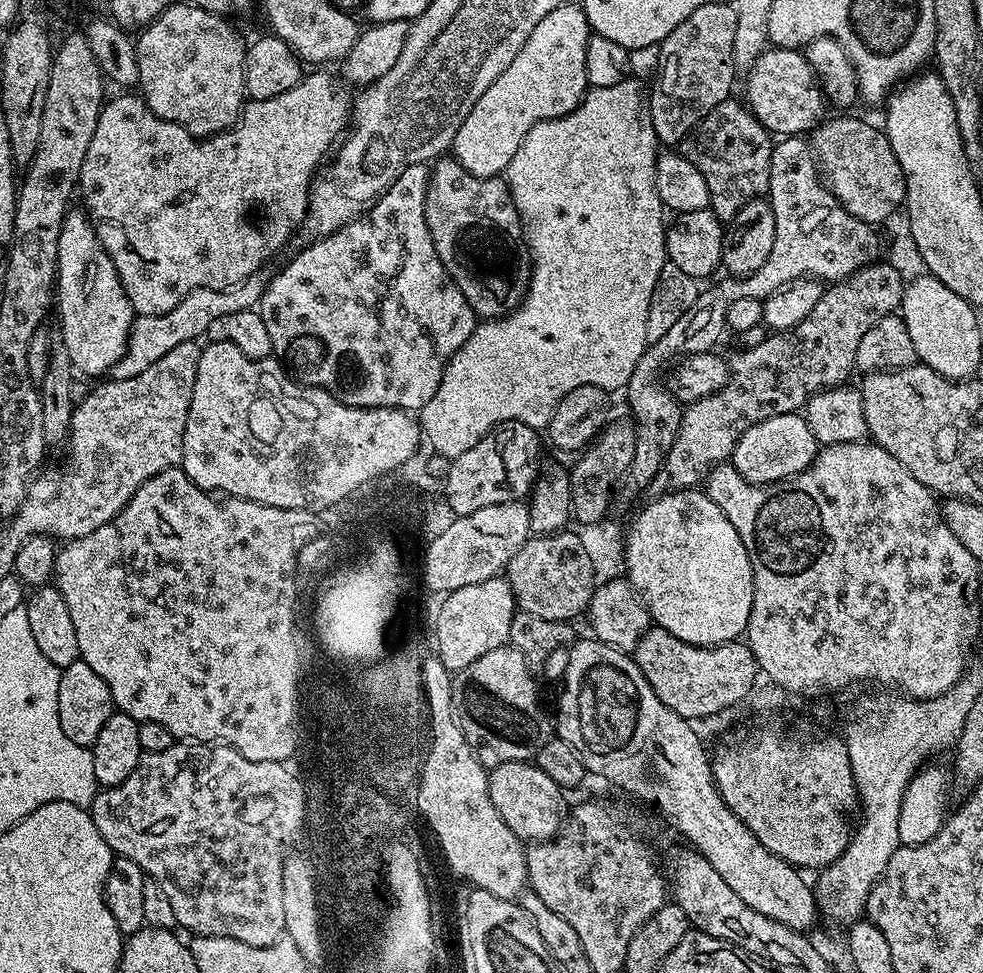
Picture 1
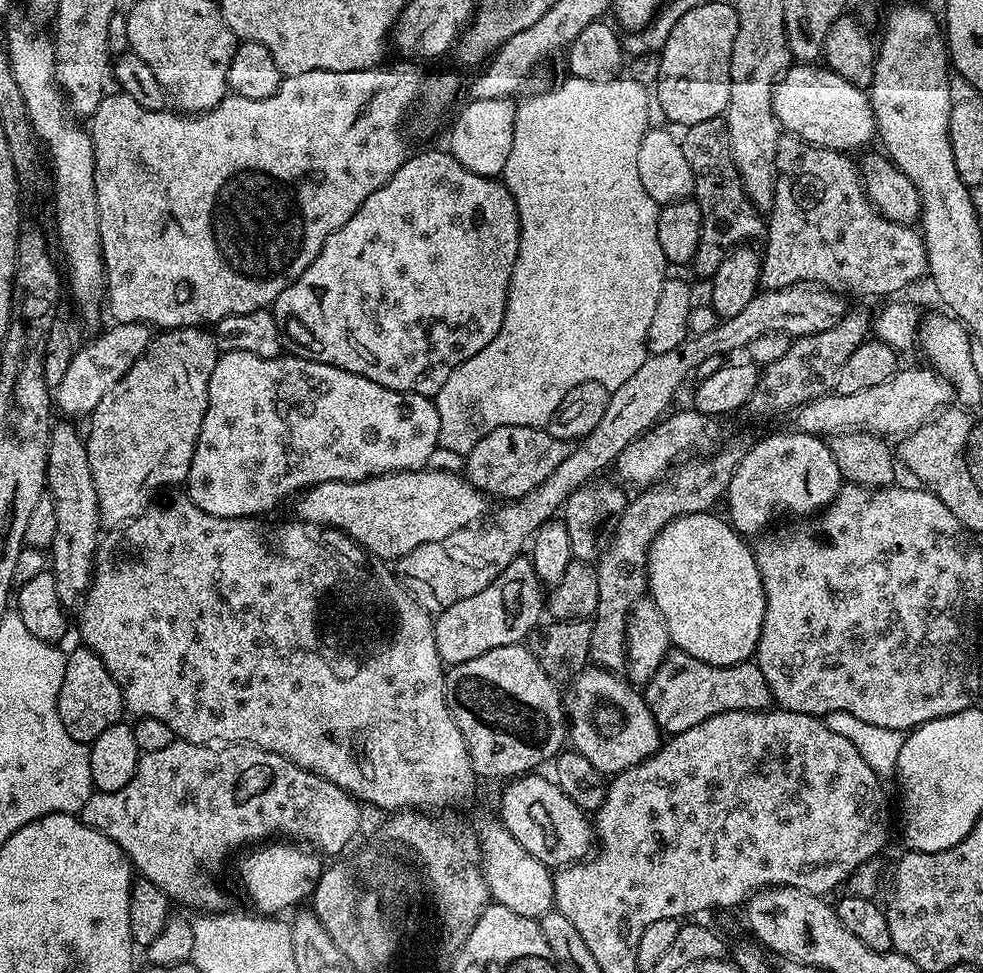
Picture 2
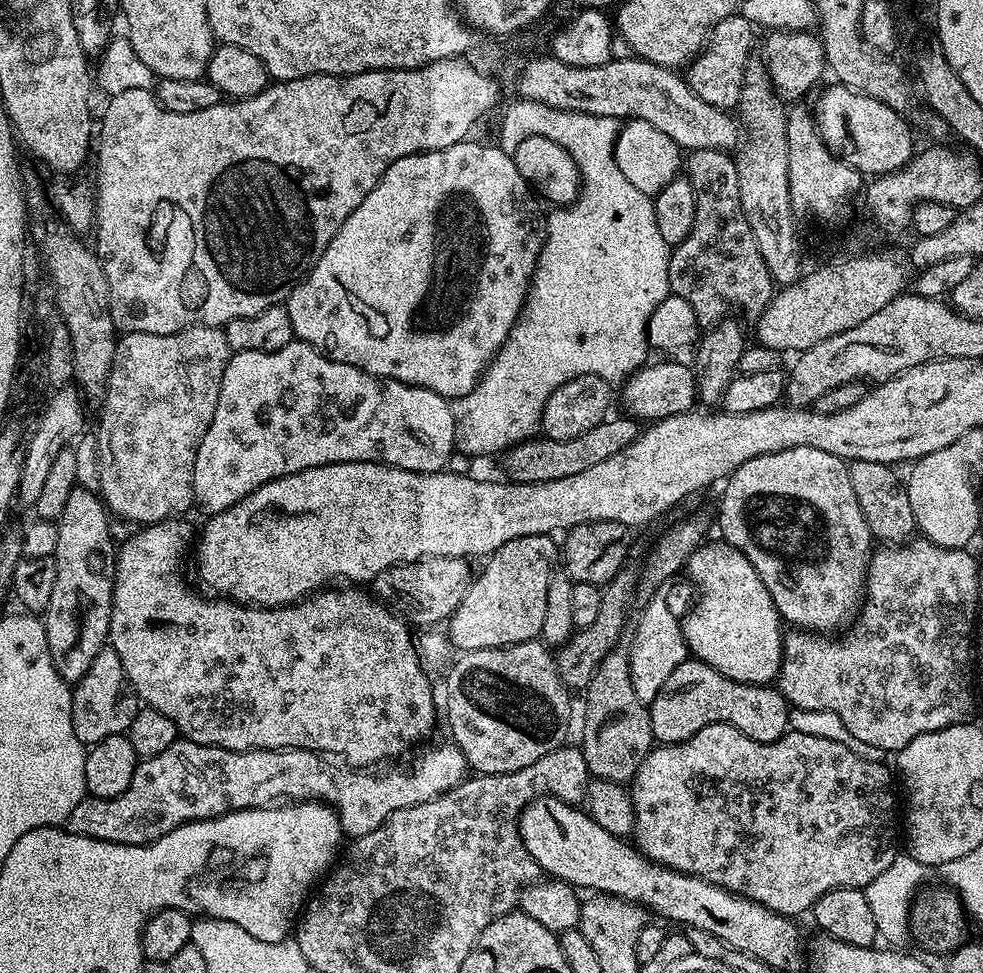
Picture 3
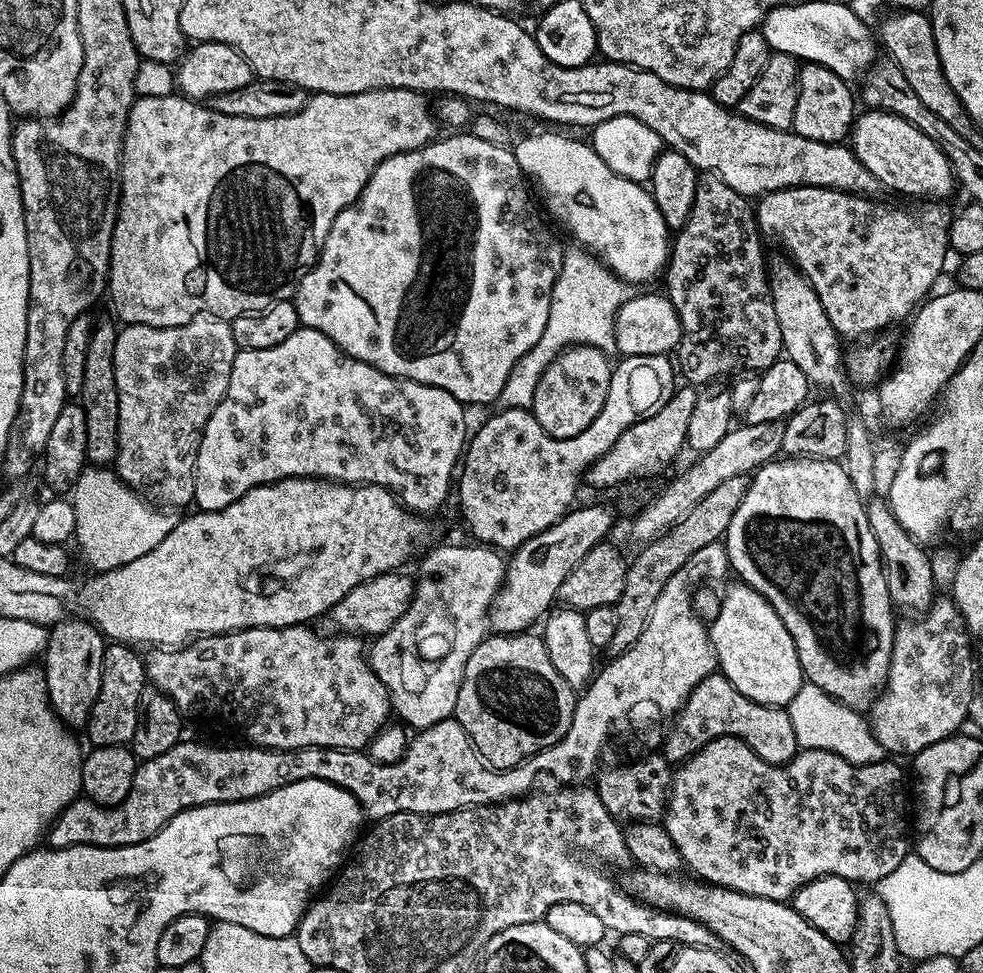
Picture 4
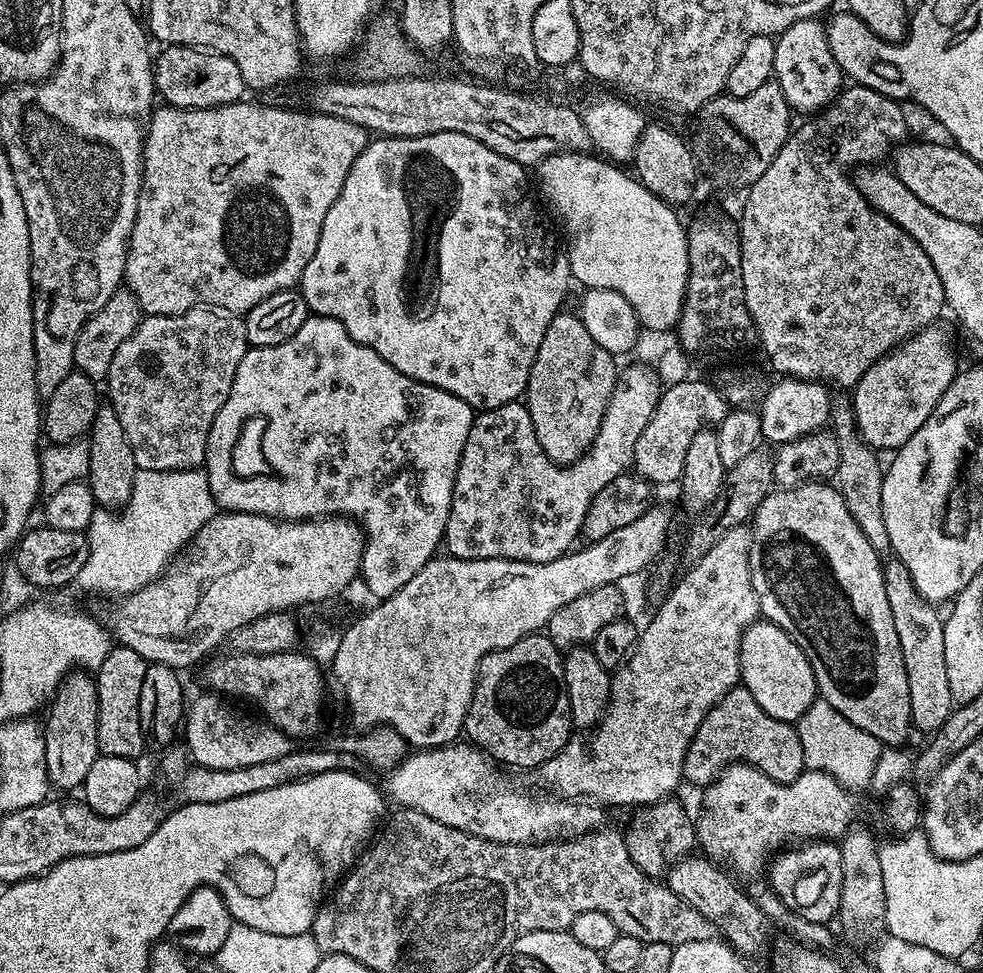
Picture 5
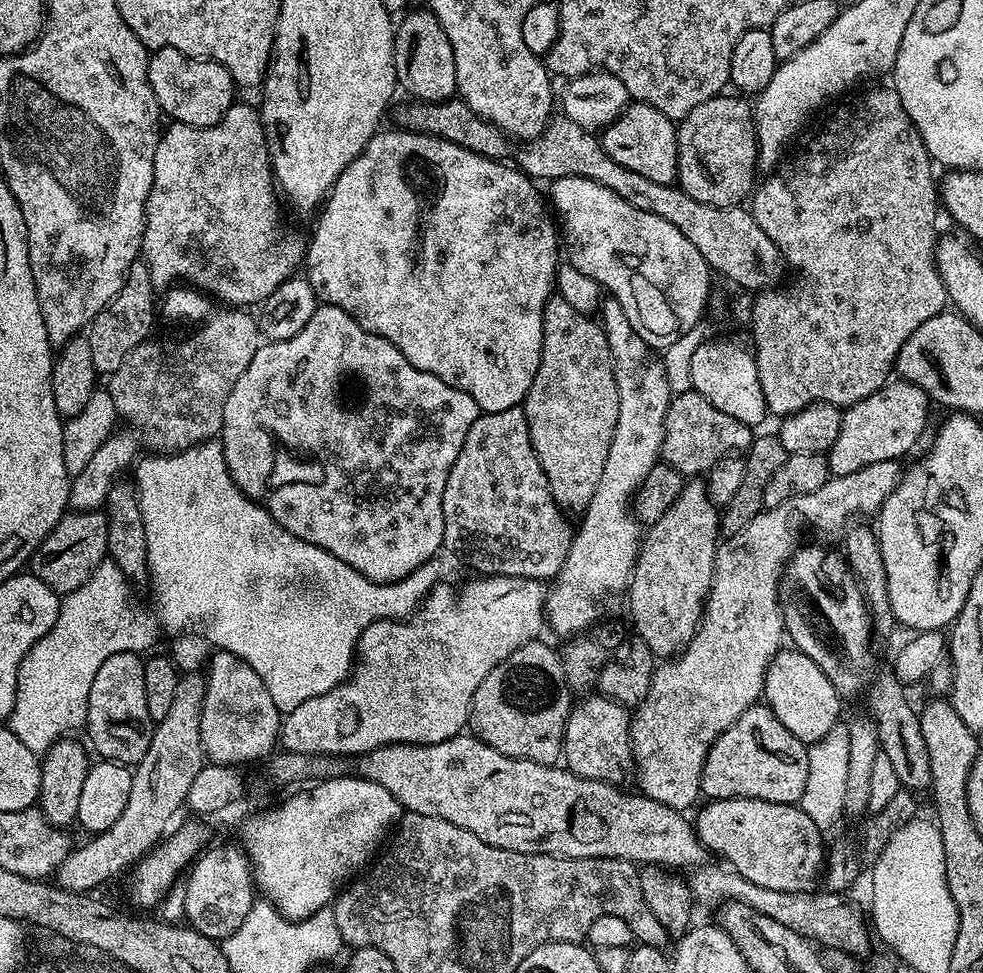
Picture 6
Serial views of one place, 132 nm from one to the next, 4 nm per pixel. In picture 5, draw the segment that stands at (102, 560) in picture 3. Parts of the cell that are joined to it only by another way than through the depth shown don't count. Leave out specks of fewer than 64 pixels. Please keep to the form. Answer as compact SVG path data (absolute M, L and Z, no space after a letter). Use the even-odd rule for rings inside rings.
M73 670L64 677L55 696L47 705L48 717L42 720L46 742L46 774L49 785L79 789L90 766L102 753L98 746L98 690L95 679L87 671Z

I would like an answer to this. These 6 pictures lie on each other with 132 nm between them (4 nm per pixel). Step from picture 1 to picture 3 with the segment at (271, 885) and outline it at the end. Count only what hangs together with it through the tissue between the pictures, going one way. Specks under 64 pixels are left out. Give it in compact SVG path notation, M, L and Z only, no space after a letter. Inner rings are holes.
M177 738L167 750L162 750L162 754L154 754L154 758L137 763L134 778L130 778L130 786L126 786L122 794L109 800L91 794L85 796L78 806L74 806L66 828L74 834L109 840L115 844L149 844L192 820L213 820L215 816L225 816L228 812L263 808L273 802L323 802L335 810L345 837L365 836L370 834L370 830L378 830L378 826L382 826L384 819L394 814L394 810L430 802L466 779L470 772L468 759L455 742L447 743L429 743L424 746L429 748L421 747L413 760L404 758L379 770L353 770L333 762L327 755L305 748L252 748L249 752L232 752L228 748Z

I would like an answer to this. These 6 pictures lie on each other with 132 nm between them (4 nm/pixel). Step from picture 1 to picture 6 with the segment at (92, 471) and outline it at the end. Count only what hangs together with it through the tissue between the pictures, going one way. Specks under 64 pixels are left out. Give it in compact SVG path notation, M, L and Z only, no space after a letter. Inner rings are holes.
M248 310L213 311L208 319L195 329L193 336L185 340L143 340L130 354L126 354L126 362L118 366L107 377L106 389L113 396L114 406L121 421L127 422L142 437L156 454L185 452L195 444L204 444L207 440L219 437L220 427L224 421L226 398L230 398L230 390L234 390L234 382L242 378L242 370L250 366L250 358L260 349L262 333L257 317Z

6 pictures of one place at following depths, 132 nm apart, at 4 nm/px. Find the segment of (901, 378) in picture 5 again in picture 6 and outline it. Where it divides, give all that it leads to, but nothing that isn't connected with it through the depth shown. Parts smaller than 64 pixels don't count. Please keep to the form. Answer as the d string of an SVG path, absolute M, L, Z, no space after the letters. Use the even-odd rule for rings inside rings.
M893 379L883 384L874 394L862 398L862 402L843 409L838 430L838 442L826 453L828 471L833 476L854 474L862 466L874 462L900 460L920 440L928 422L928 395L909 380Z

